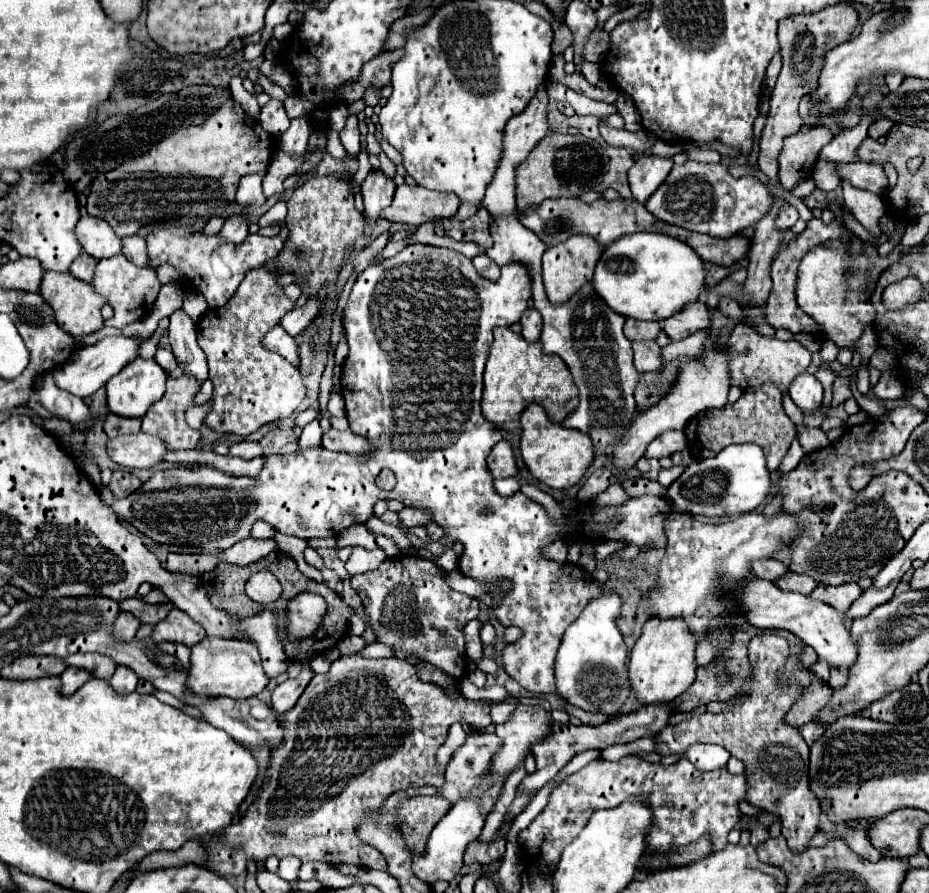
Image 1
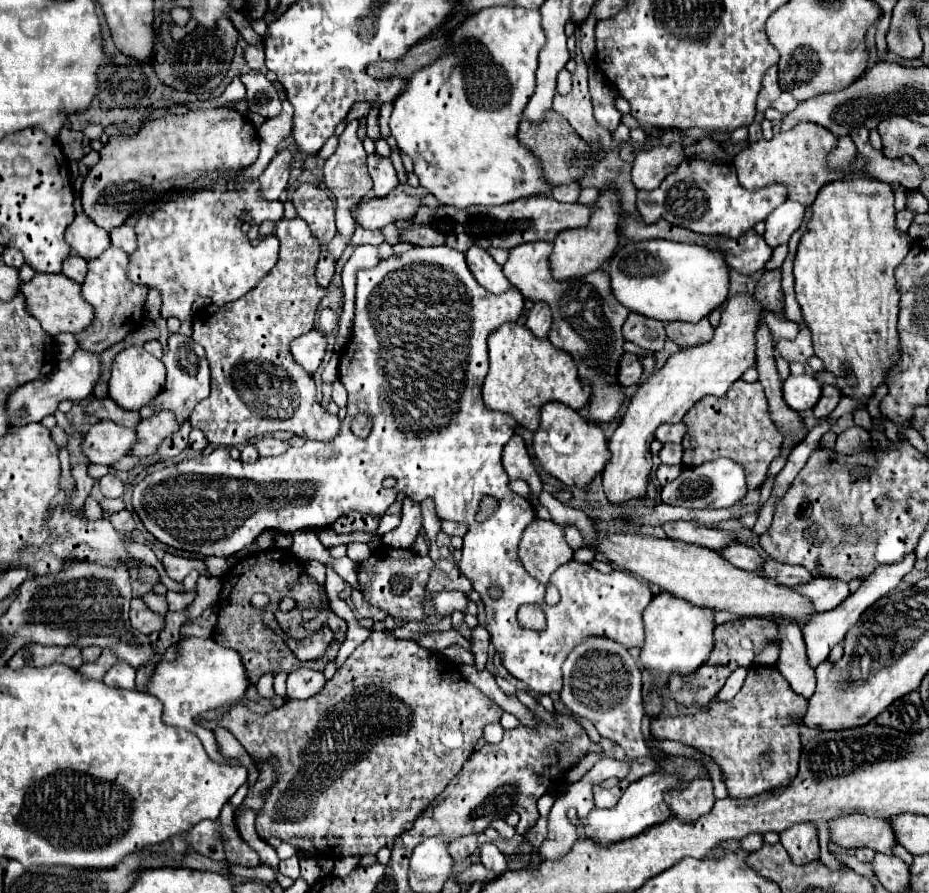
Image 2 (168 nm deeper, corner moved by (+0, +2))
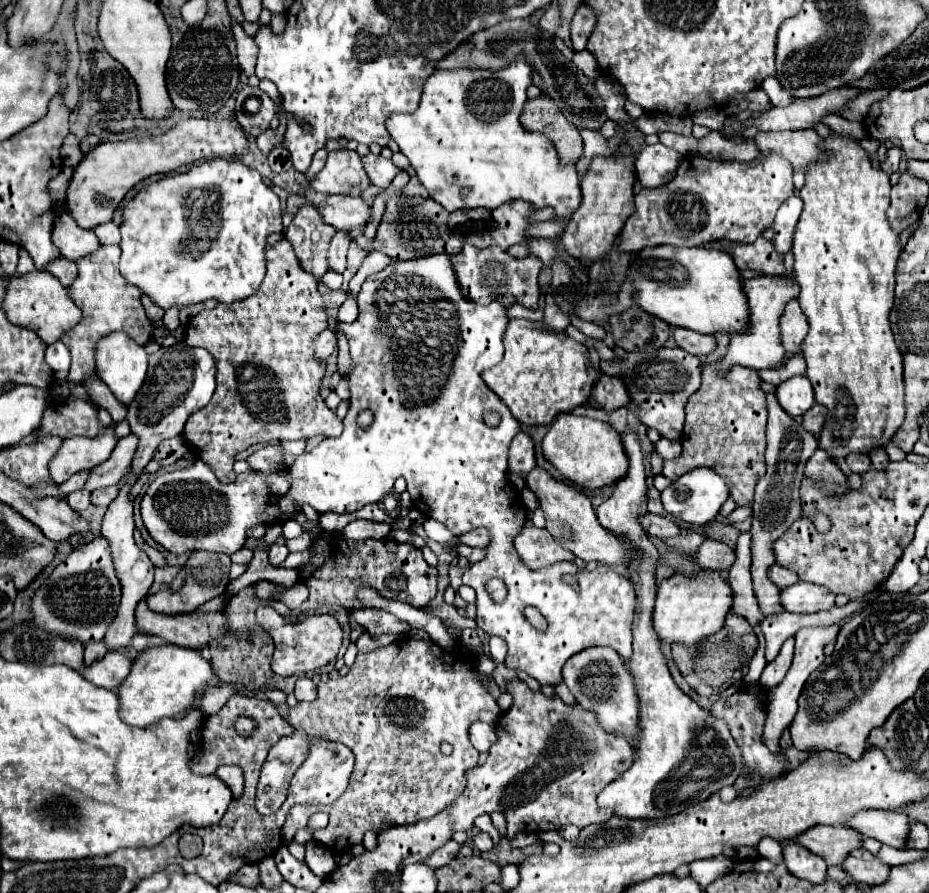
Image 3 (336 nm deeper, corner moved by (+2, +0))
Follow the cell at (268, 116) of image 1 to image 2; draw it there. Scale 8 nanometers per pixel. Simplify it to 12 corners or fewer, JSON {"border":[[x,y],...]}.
{"border":[[263,73],[241,77],[249,111],[267,119],[281,113],[281,99]]}

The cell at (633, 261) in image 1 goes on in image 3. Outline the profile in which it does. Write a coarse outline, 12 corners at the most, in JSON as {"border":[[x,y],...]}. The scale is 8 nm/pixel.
{"border":[[659,245],[633,255],[635,301],[669,325],[747,329],[731,255]]}

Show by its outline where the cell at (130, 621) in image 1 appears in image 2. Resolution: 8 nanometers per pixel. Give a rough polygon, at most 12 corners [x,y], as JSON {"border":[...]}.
{"border":[[137,597],[131,601],[131,623],[145,635],[163,629],[163,617]]}

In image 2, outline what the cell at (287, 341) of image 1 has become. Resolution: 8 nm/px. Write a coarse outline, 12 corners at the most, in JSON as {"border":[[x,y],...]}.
{"border":[[309,331],[291,341],[293,361],[315,373],[327,339]]}

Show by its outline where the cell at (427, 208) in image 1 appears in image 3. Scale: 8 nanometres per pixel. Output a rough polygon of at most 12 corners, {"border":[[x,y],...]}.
{"border":[[329,195],[317,207],[335,229],[361,229],[371,209],[361,197]]}

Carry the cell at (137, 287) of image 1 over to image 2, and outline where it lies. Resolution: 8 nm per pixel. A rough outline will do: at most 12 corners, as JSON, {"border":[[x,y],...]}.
{"border":[[109,247],[89,259],[81,295],[95,321],[81,349],[105,351],[141,321],[149,289],[129,257]]}

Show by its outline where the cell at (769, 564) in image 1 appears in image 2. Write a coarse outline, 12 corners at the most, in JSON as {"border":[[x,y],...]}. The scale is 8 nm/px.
{"border":[[733,543],[721,551],[735,567],[761,573],[761,555],[753,547]]}

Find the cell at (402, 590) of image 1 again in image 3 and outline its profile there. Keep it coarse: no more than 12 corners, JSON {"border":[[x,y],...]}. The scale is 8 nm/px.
{"border":[[323,531],[299,567],[303,611],[365,607],[365,584],[417,609],[437,569],[409,541]]}

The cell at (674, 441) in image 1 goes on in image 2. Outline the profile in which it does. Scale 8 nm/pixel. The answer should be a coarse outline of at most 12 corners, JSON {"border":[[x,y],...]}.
{"border":[[661,425],[655,433],[659,443],[681,443],[685,425]]}

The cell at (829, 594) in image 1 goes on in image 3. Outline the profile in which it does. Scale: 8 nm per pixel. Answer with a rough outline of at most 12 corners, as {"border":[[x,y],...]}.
{"border":[[811,583],[781,591],[781,605],[793,613],[835,607],[835,595]]}

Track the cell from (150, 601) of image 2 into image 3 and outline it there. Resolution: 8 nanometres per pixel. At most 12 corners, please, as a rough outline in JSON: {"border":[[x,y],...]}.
{"border":[[195,551],[179,591],[147,597],[157,613],[189,613],[223,595],[231,559]]}

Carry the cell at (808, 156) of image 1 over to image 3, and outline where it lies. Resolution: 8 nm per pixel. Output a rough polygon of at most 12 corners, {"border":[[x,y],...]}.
{"border":[[813,129],[759,133],[759,151],[787,157],[795,171],[827,159]]}

